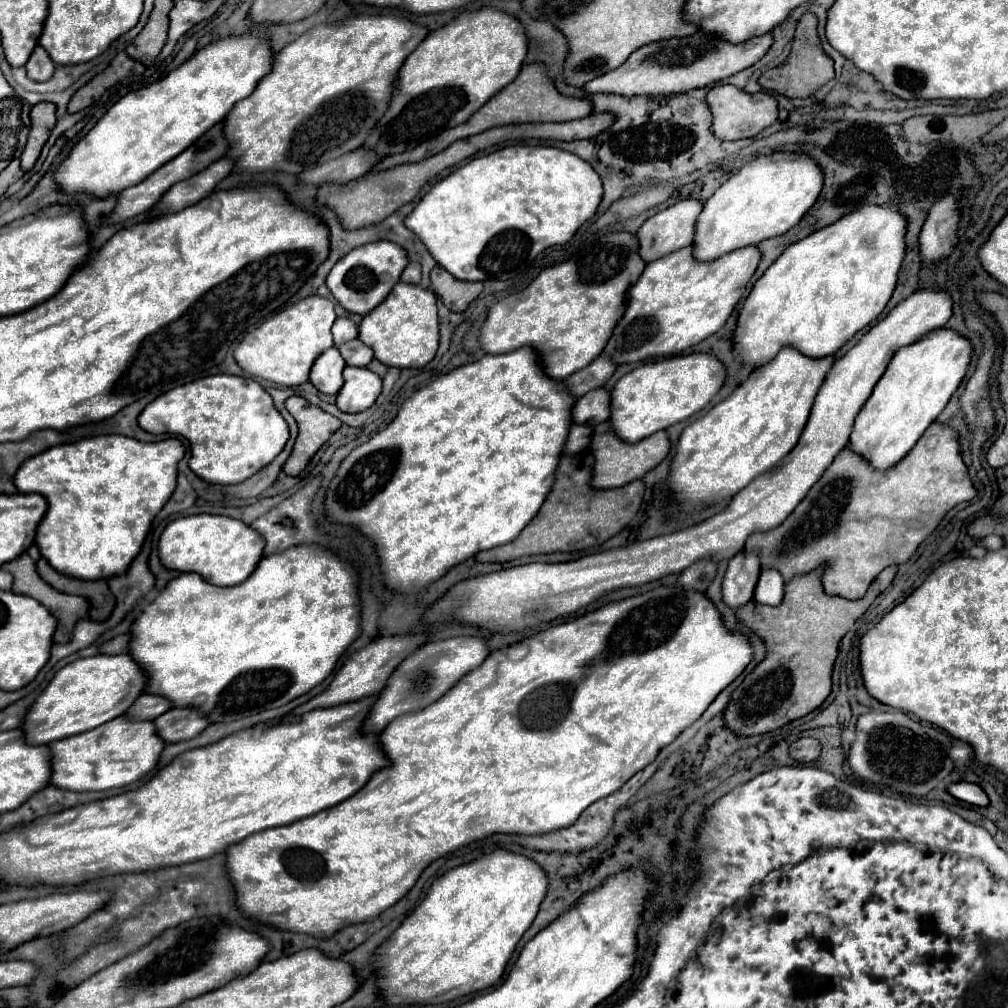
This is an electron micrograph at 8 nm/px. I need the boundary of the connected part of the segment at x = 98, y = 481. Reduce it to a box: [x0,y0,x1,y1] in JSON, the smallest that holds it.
[13,434,185,580]

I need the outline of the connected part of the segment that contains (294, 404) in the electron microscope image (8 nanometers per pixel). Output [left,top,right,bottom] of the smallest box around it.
[283,396,341,476]

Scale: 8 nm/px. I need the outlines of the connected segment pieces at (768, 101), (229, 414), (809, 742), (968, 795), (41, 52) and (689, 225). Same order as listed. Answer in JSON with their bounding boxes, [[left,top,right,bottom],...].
[[709,84,779,140],[139,374,289,484],[789,738,821,762],[947,782,989,806],[27,46,55,82],[637,200,701,264]]

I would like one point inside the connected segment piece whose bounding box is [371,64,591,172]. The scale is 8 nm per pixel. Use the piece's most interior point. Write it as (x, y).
(531, 97)

